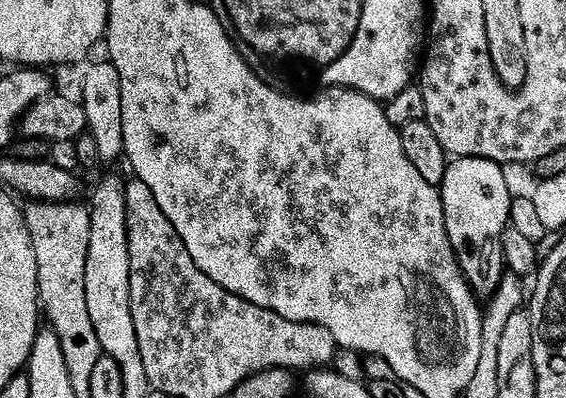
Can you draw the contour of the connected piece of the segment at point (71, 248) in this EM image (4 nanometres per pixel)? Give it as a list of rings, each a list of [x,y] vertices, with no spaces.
[[[32,201],[23,208],[24,224],[30,233],[34,261],[38,269],[38,293],[45,320],[49,319],[56,335],[89,336],[93,329],[90,313],[86,313],[86,249],[90,241],[90,217],[80,201]]]

